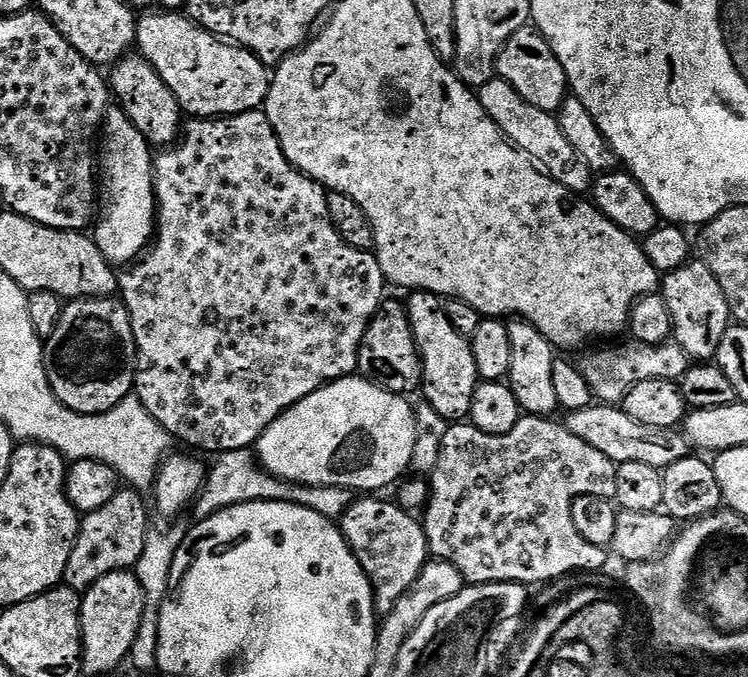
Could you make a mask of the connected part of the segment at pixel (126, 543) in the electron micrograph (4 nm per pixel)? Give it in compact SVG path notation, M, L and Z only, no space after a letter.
M121 490L117 492L114 498L110 498L110 502L106 502L106 506L102 506L102 510L89 512L81 519L80 533L74 542L70 562L66 562L63 579L63 583L73 592L85 593L92 584L111 572L135 569L138 558L144 549L144 544L150 535L150 527L148 528L148 510L150 514L150 508L149 505L148 508L144 505L144 500L140 496L143 495L136 490Z

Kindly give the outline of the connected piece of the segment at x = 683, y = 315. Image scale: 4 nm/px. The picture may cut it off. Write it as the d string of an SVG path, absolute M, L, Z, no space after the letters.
M699 258L689 259L687 264L663 277L660 294L670 309L675 343L689 359L698 362L713 359L732 322L729 304L722 286L718 286L718 278L714 278L714 270Z

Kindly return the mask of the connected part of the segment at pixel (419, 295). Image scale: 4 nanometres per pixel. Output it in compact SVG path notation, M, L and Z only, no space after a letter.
M412 292L409 297L406 300L408 317L424 367L423 399L449 422L463 421L472 411L476 385L481 383L478 366L474 366L472 341L454 330L450 318L446 318L441 297L435 296L433 292Z

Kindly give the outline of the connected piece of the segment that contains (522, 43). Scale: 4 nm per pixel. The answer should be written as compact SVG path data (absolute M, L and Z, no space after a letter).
M532 26L520 28L508 39L496 60L496 76L514 86L514 90L518 90L518 94L522 94L522 98L526 98L530 106L538 106L538 110L546 110L553 114L559 113L560 107L570 95L562 62L558 62L554 50L542 33L537 32Z

